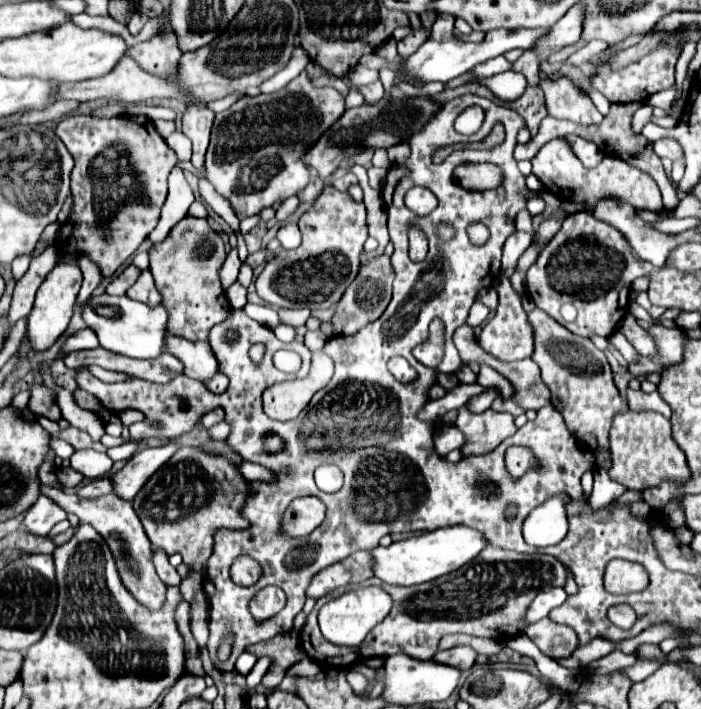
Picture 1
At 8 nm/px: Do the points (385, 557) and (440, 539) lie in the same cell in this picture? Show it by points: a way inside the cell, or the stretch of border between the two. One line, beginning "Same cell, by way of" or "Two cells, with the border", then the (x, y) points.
Same cell, by way of (423, 552)

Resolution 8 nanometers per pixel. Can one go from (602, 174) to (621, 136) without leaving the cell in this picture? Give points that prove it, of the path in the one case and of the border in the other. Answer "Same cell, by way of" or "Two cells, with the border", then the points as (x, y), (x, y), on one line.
Two cells, with the border (606, 158), (622, 159), (632, 166), (639, 168), (642, 172), (649, 174), (660, 189), (665, 207)

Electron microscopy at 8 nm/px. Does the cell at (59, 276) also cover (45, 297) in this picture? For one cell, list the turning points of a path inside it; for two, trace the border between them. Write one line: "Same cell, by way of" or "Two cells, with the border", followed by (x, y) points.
Same cell, by way of (49, 286)

